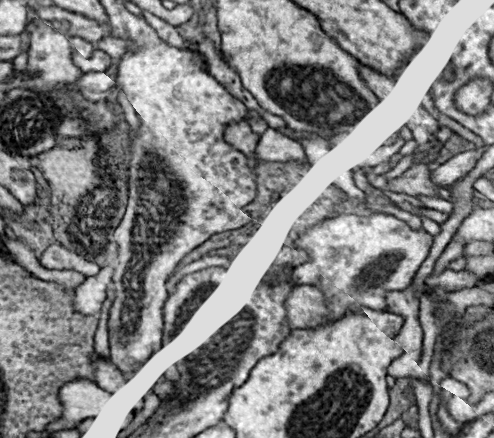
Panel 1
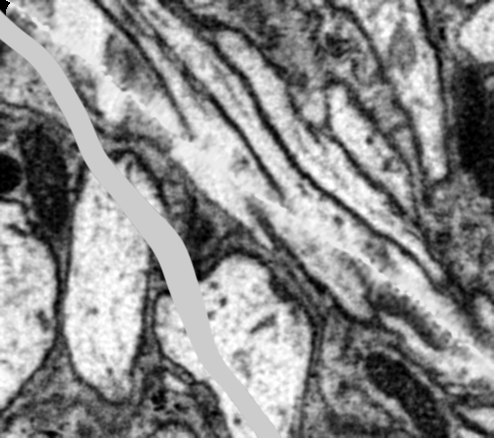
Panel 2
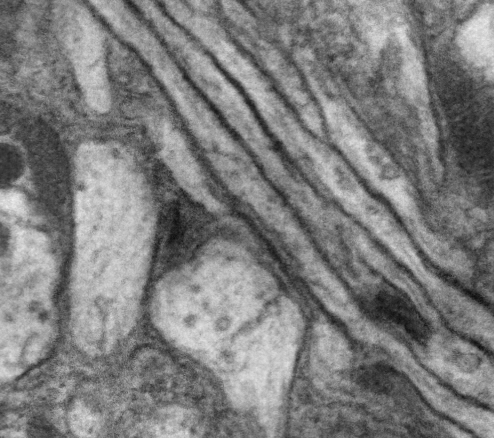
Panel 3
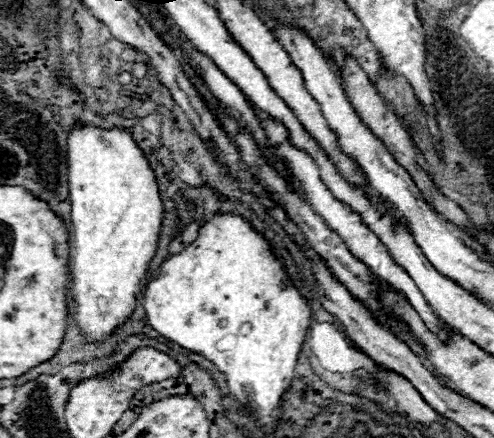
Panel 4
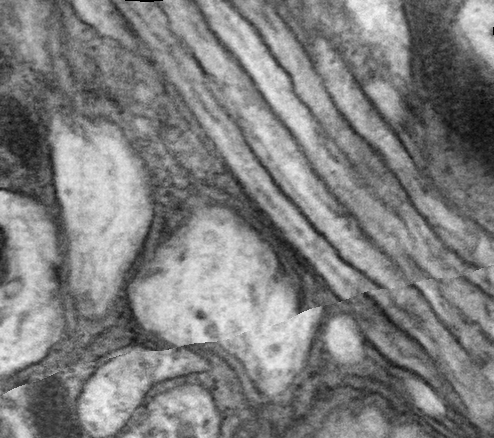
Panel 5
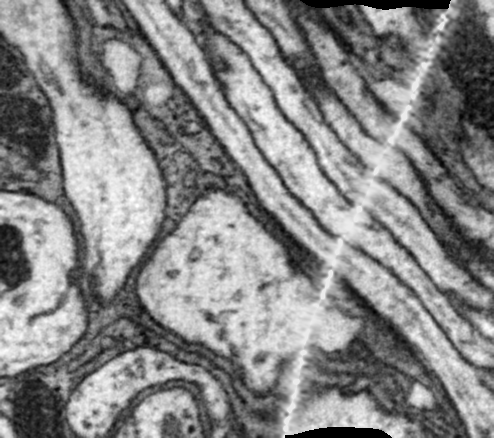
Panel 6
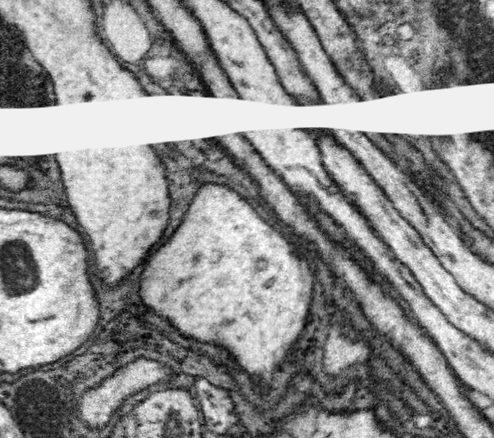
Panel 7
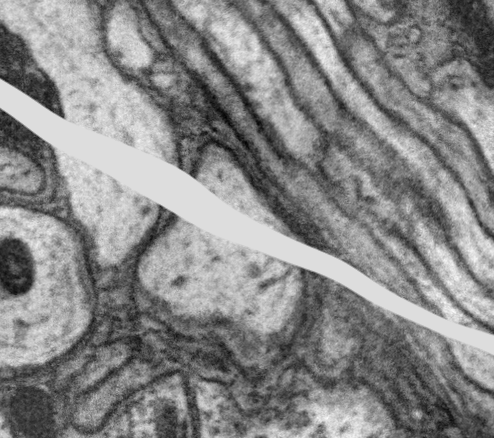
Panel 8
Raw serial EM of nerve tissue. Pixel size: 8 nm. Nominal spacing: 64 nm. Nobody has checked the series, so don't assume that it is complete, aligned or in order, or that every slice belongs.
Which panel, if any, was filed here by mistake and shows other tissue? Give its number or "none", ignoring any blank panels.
1

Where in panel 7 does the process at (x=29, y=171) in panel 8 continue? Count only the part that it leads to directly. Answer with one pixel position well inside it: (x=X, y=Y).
(x=13, y=180)

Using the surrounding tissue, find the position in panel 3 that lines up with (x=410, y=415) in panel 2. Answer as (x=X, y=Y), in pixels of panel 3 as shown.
(x=398, y=415)

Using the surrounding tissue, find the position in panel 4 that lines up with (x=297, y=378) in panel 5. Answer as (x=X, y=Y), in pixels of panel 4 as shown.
(x=285, y=382)

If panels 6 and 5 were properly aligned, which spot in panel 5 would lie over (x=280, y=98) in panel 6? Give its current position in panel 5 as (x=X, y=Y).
(x=270, y=96)

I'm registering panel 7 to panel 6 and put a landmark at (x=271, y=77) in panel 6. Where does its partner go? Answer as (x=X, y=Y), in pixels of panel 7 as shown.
(x=274, y=52)

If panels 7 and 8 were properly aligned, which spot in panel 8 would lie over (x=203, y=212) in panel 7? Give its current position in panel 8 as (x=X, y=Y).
(x=211, y=182)

